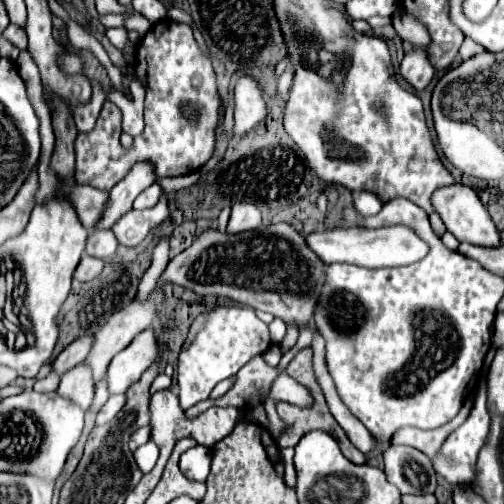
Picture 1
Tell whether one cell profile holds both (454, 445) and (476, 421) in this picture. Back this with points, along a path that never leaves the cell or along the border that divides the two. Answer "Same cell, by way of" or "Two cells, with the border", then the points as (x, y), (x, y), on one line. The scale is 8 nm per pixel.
Same cell, by way of (457, 445), (461, 437)

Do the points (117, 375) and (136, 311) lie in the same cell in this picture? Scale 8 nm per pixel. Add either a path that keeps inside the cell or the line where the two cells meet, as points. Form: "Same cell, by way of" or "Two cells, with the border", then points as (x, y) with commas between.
Two cells, with the border (107, 374), (107, 368), (112, 359), (120, 351), (128, 347), (132, 339), (136, 338), (136, 335), (154, 327)

